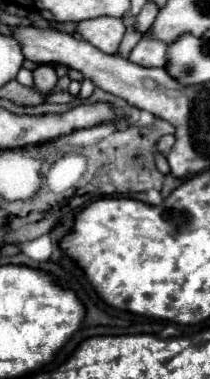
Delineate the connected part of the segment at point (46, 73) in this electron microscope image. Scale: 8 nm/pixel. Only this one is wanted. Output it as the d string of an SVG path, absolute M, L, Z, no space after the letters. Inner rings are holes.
M39 66L35 72L33 72L33 78L35 78L35 88L41 90L41 92L51 92L55 88L55 82L57 82L57 74L53 70L53 66Z

